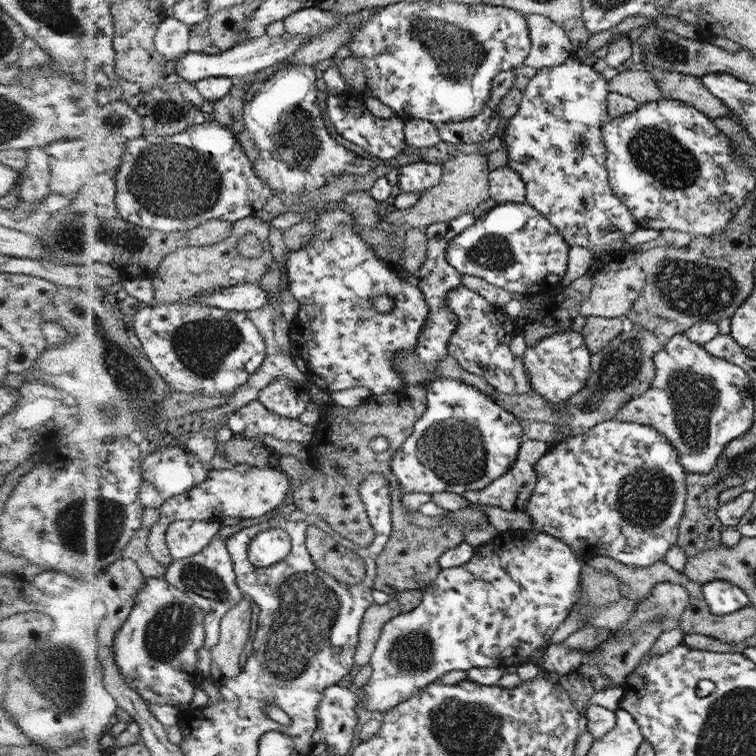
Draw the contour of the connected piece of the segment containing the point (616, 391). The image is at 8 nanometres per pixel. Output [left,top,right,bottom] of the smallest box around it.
[395,326,665,436]

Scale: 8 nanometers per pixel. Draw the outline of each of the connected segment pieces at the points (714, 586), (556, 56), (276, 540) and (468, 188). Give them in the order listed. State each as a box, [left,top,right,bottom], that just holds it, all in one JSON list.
[[701,580,751,616],[524,14,576,70],[251,528,292,567],[382,153,489,228]]

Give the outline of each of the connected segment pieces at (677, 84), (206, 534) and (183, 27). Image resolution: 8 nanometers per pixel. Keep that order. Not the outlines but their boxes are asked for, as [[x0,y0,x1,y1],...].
[[648,68,732,119],[167,520,220,560],[155,17,193,62]]

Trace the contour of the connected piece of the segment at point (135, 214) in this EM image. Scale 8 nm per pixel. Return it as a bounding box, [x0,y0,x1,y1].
[117,120,278,235]

